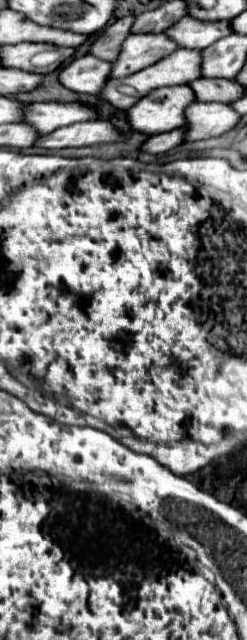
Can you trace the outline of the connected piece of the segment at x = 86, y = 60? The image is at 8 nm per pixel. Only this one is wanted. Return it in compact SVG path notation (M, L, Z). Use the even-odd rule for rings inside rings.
M75 56L59 70L59 82L77 94L97 94L109 80L111 64L95 56Z

